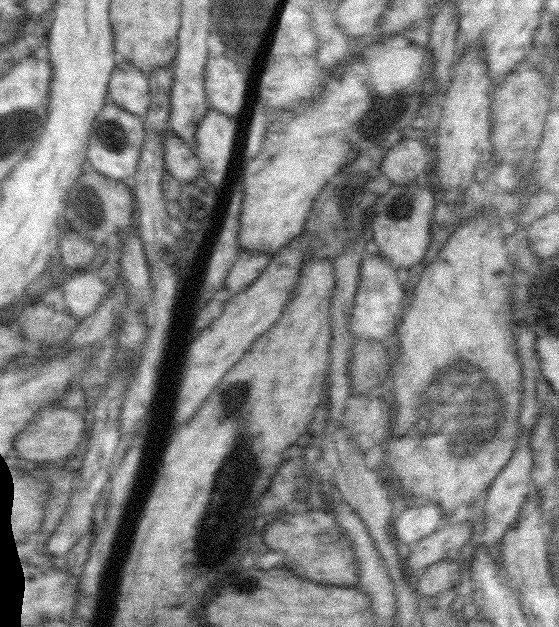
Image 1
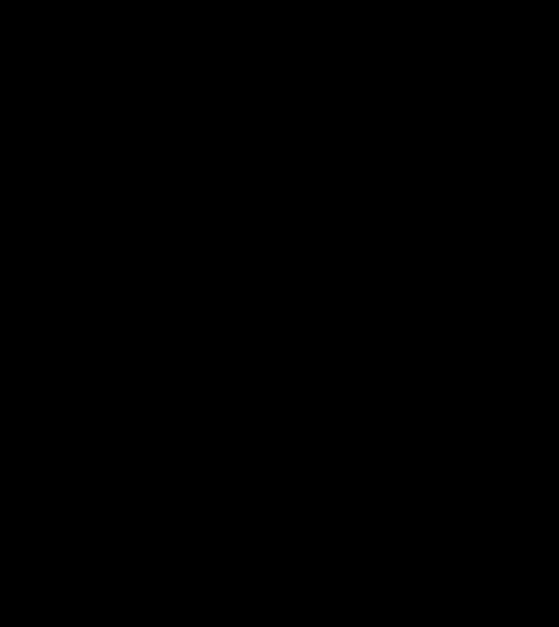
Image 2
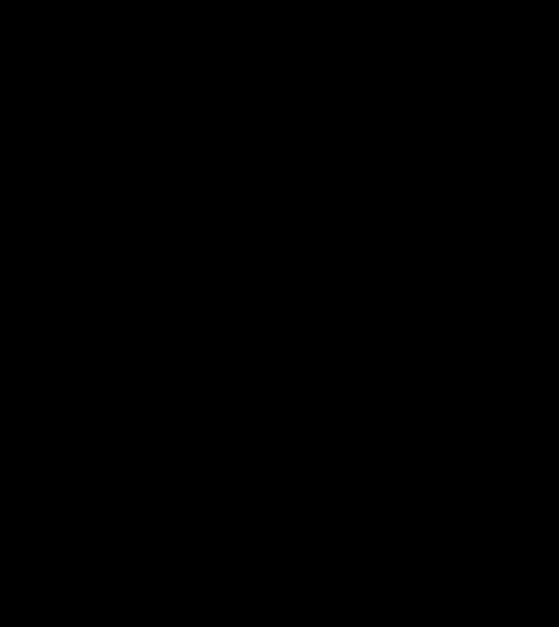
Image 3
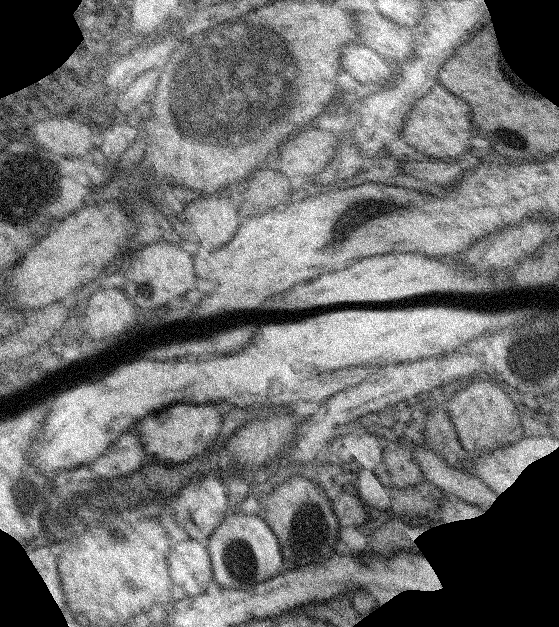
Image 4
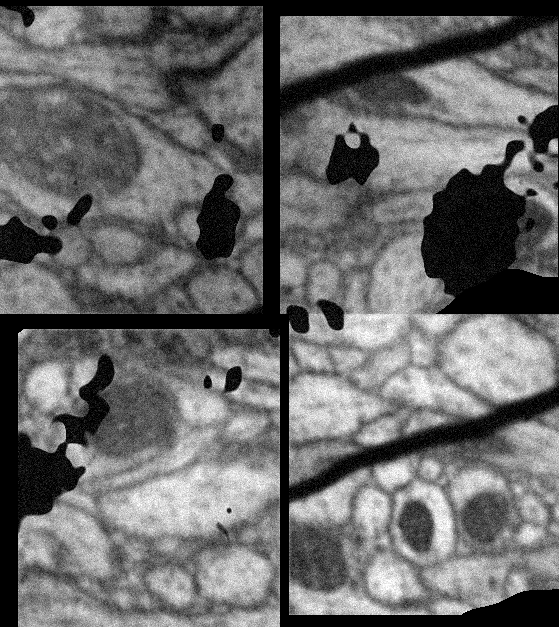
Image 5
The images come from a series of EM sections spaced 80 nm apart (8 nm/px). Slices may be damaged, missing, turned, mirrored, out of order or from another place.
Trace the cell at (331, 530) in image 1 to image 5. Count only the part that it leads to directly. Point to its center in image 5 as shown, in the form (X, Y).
(226, 298)

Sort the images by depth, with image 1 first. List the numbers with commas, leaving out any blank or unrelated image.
1, 4, 5

